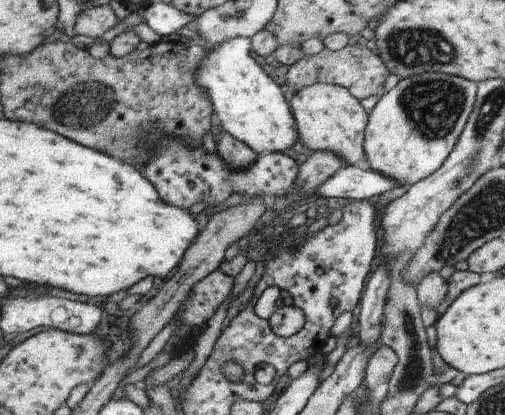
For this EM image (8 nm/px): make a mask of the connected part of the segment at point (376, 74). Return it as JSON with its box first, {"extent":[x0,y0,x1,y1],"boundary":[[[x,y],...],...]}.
{"extent":[285,41,392,100],"boundary":[[[361,41],[357,45],[346,45],[343,49],[337,51],[325,48],[318,54],[305,55],[287,68],[285,76],[286,88],[289,93],[298,92],[298,90],[302,90],[310,84],[332,83],[348,88],[358,100],[366,100],[371,96],[382,98],[388,92],[384,90],[384,82],[388,80],[390,74],[392,72],[388,68],[388,64],[382,60],[382,57],[379,54],[374,54],[370,48],[366,48]]]}

